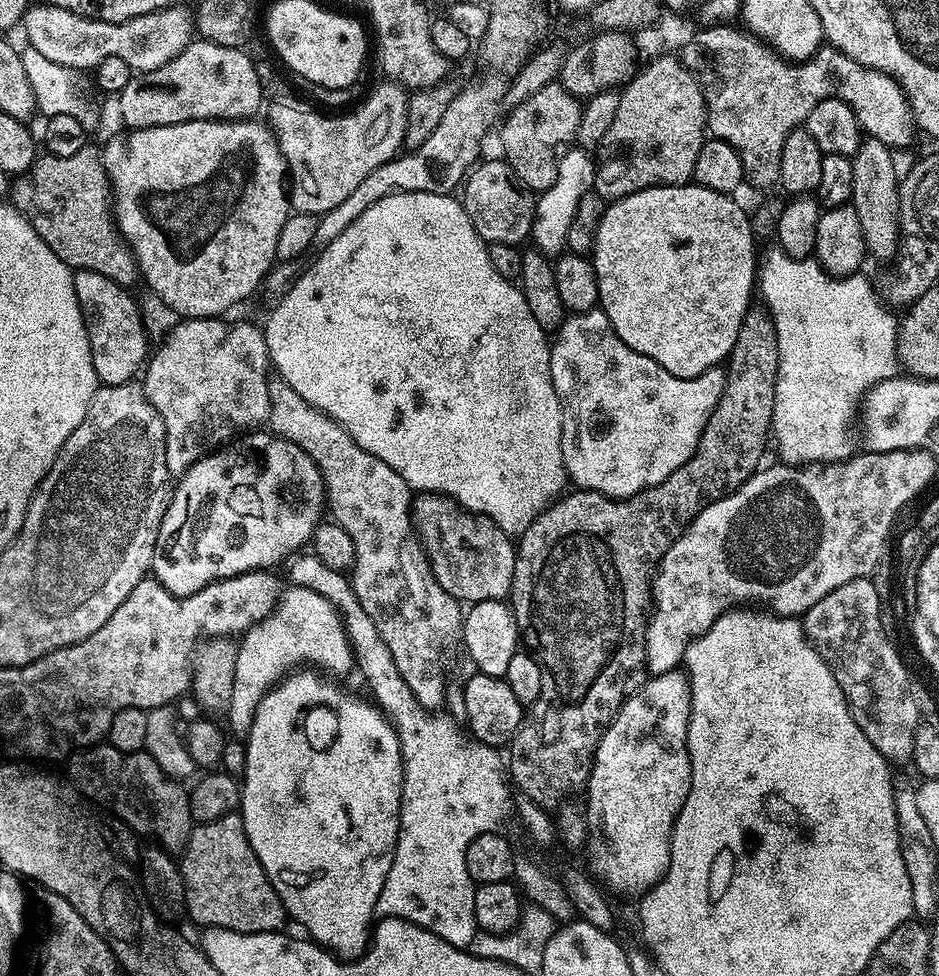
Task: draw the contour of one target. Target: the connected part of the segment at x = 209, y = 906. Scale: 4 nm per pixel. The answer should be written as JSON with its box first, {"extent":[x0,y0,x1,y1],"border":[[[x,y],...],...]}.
{"extent":[178,814,285,932],"border":[[[239,814],[223,816],[214,822],[196,824],[188,835],[182,855],[184,861],[181,859],[178,867],[184,879],[186,912],[200,926],[229,928],[239,932],[278,932],[285,927],[284,903],[278,898],[266,870],[262,870],[262,862],[258,862],[258,854],[254,854],[254,846],[250,846],[250,838],[246,838],[244,819]]]}

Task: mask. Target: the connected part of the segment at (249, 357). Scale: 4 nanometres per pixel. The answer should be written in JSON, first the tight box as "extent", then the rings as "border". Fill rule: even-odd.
{"extent":[142,316,272,478],"border":[[[207,316],[206,318],[198,318],[197,320],[184,318],[171,325],[169,332],[172,333],[161,342],[160,349],[157,352],[155,349],[151,353],[150,359],[147,361],[146,367],[142,372],[142,387],[144,392],[147,394],[148,400],[154,408],[158,410],[158,414],[162,414],[162,422],[166,426],[166,464],[168,471],[176,478],[183,476],[189,466],[194,462],[198,462],[202,457],[207,456],[209,452],[215,452],[217,448],[224,447],[233,438],[239,437],[249,430],[259,429],[267,421],[270,410],[272,409],[270,406],[270,390],[268,389],[270,361],[263,331],[257,325],[255,328],[254,325],[247,324],[244,320],[238,321],[237,324],[227,324],[226,321],[227,319],[224,318]]]}

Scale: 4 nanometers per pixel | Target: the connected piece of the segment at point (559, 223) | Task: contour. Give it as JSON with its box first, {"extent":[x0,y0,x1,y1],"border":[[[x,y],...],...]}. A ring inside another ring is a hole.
{"extent":[531,146,596,258],"border":[[[572,146],[561,155],[558,166],[558,178],[554,178],[554,186],[536,196],[536,213],[532,223],[531,243],[549,258],[556,258],[568,247],[570,222],[574,222],[574,214],[578,214],[578,202],[586,198],[586,194],[596,186],[596,160],[591,151],[579,146]]]}

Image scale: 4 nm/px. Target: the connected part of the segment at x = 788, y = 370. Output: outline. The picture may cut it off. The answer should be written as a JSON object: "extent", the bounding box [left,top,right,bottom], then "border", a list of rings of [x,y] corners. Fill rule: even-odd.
{"extent":[758,250,898,462],"border":[[[773,250],[768,257],[761,259],[758,264],[758,286],[764,294],[763,303],[766,311],[774,322],[774,330],[778,334],[778,350],[780,361],[778,362],[778,378],[774,386],[774,414],[772,415],[772,432],[774,440],[780,443],[780,452],[785,461],[788,462],[843,462],[853,455],[854,448],[848,445],[848,419],[855,417],[858,405],[861,403],[865,392],[879,380],[891,380],[898,372],[898,361],[896,359],[896,329],[898,327],[897,317],[891,316],[886,309],[880,305],[878,297],[872,293],[872,284],[864,277],[864,274],[854,276],[832,276],[824,271],[824,267],[815,258],[807,260],[795,260],[786,253]]]}

